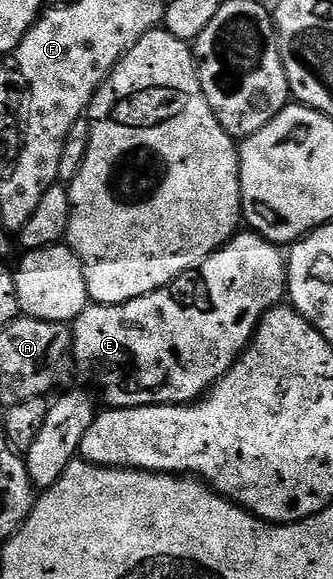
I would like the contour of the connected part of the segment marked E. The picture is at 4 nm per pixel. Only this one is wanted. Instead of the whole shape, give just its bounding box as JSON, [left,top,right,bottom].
[71,232,288,410]

